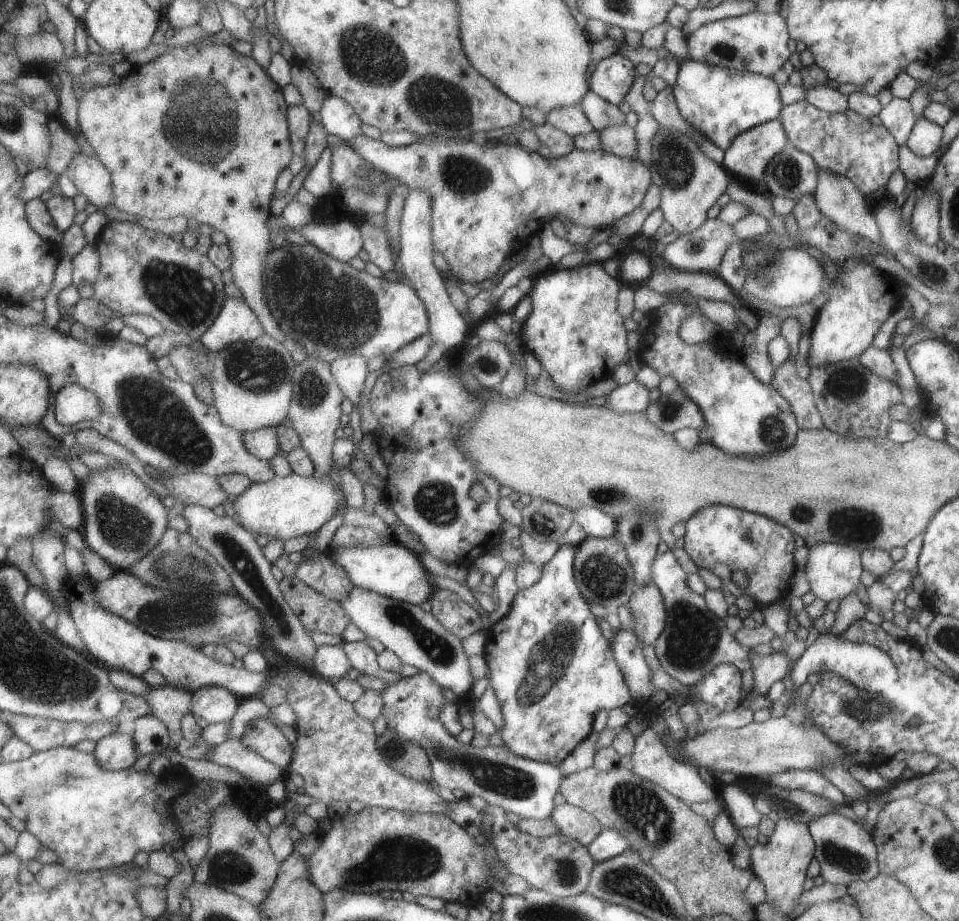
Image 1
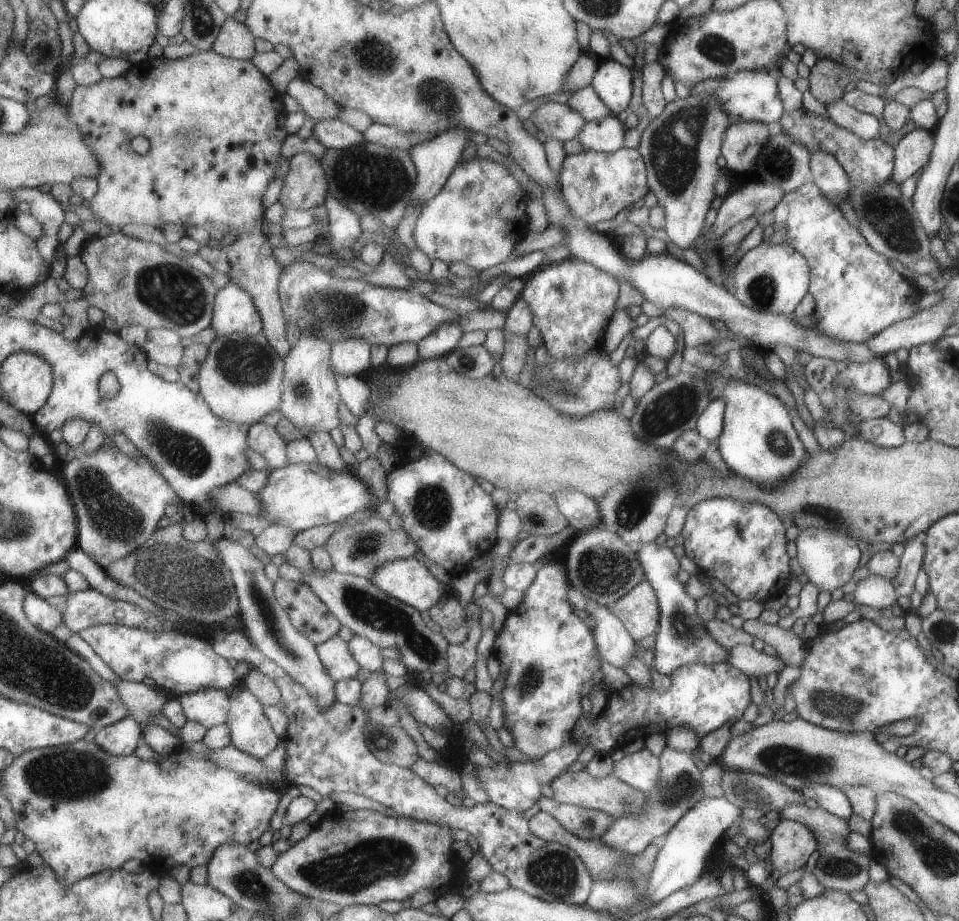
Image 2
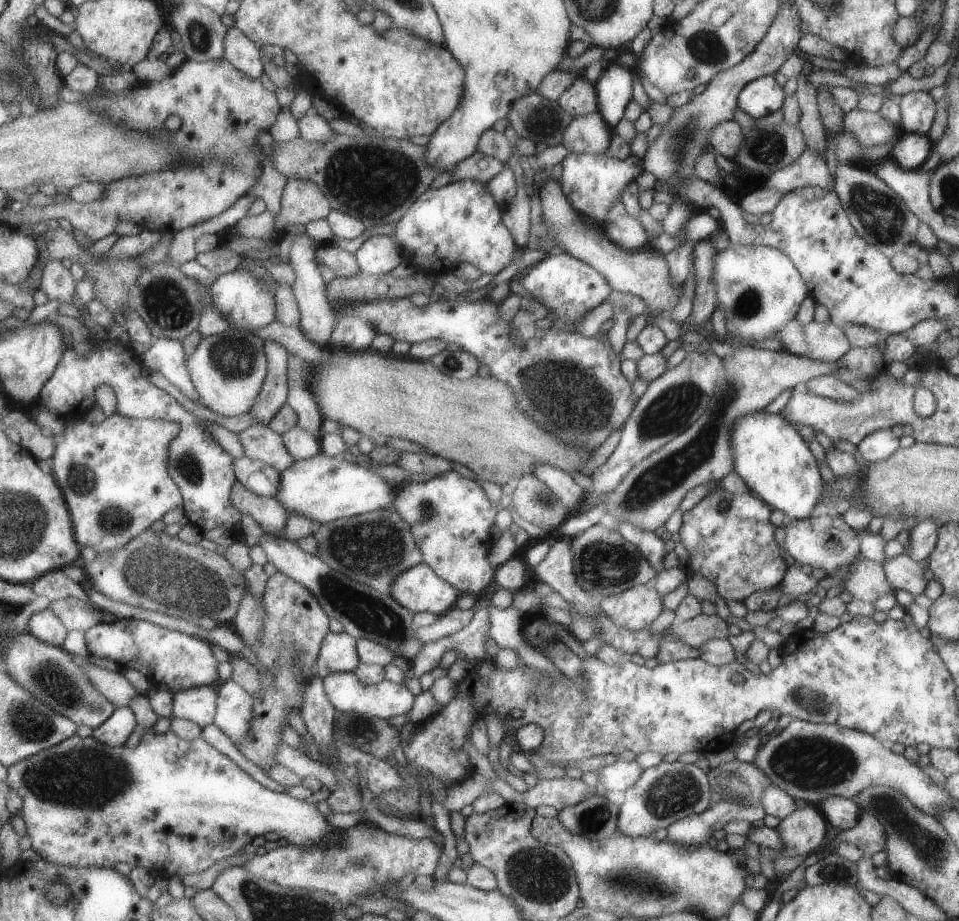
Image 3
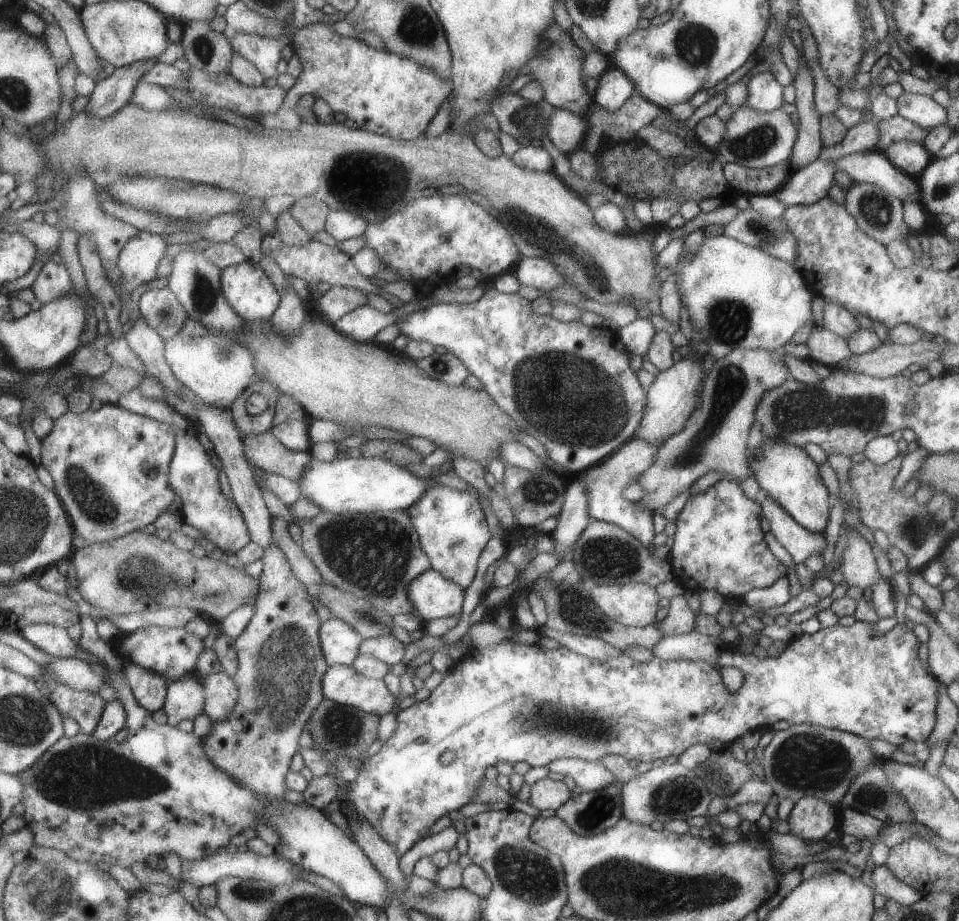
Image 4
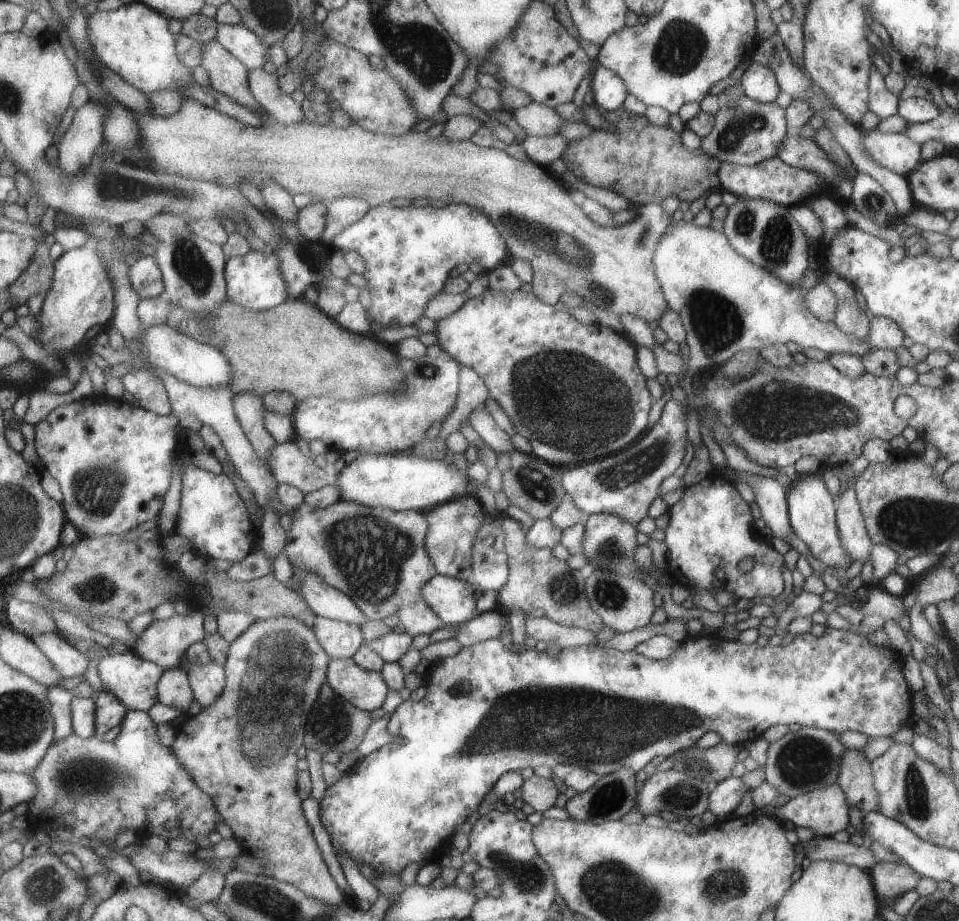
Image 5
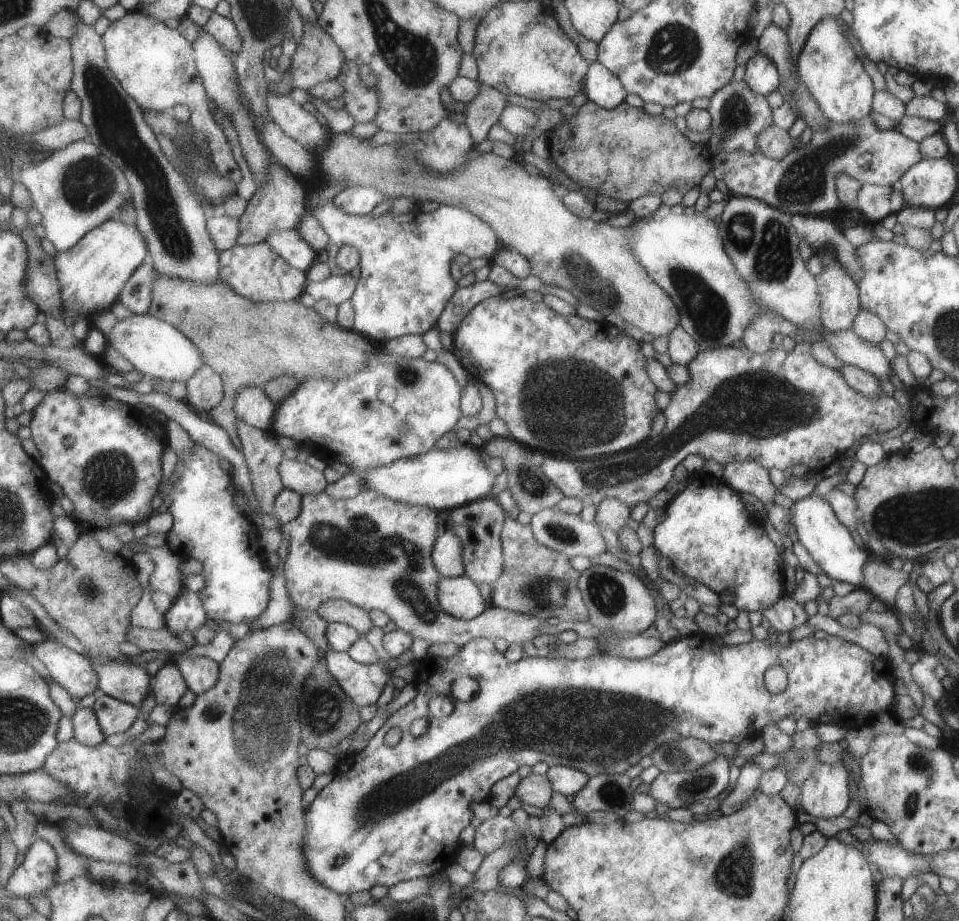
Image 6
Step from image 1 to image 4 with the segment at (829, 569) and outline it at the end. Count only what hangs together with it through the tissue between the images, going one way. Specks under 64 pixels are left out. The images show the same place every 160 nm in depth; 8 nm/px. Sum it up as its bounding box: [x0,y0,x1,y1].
[760,498,825,563]

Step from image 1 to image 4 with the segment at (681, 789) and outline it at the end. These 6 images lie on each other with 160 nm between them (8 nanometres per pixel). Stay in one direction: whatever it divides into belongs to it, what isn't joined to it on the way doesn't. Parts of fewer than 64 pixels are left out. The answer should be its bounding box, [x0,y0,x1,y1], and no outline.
[547,758,618,791]

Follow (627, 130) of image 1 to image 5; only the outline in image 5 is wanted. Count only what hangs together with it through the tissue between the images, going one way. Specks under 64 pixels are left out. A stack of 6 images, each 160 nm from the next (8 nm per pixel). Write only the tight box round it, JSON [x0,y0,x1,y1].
[512,101,564,137]

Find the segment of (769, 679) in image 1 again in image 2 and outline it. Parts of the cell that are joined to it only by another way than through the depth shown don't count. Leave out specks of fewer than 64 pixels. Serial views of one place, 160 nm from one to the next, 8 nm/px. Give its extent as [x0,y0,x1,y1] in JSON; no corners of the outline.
[725,645,783,678]

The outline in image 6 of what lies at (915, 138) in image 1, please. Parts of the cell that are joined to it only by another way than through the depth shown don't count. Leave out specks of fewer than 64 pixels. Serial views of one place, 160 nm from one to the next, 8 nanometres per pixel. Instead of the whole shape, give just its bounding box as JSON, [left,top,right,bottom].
[711,115,919,216]

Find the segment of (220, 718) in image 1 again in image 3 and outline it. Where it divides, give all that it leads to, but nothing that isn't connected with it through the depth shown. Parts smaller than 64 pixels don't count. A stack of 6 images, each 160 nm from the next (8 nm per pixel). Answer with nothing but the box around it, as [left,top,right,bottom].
[174,685,218,728]

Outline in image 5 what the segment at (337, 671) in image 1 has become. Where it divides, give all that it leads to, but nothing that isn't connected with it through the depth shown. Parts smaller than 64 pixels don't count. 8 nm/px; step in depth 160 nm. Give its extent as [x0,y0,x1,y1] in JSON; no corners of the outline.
[313,616,367,659]

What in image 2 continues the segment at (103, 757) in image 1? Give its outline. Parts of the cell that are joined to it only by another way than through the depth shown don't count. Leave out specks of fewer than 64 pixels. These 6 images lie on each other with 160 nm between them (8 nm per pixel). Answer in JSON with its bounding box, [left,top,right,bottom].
[95,715,143,757]

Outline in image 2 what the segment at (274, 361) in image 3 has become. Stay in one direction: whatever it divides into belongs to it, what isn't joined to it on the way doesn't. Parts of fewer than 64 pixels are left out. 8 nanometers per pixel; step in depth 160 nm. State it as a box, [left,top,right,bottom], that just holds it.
[69,50,293,359]

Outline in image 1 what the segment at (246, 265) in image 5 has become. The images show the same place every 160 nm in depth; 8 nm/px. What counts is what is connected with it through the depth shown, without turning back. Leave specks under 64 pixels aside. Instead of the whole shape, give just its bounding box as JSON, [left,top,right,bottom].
[199,296,266,355]

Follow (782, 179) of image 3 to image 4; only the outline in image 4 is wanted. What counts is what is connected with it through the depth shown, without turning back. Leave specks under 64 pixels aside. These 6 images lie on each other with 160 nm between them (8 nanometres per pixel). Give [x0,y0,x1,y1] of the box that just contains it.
[788,52,823,173]

